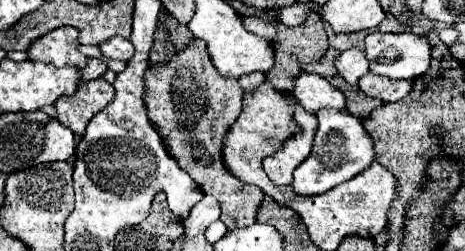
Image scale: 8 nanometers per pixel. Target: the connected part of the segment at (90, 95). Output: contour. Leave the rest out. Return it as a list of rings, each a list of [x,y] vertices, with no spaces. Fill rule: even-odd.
[[[104,77],[82,81],[72,97],[60,97],[56,101],[56,119],[80,138],[84,135],[88,121],[96,113],[104,111],[114,99],[114,95],[114,87]]]

